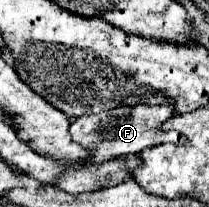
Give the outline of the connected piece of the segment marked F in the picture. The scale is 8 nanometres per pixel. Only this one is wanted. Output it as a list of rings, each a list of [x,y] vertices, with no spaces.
[[[160,104],[160,106],[118,106],[118,108],[112,108],[112,110],[106,110],[106,112],[100,112],[100,114],[88,114],[88,116],[82,116],[82,118],[76,118],[76,122],[70,124],[70,134],[72,134],[72,140],[78,142],[82,148],[88,150],[90,154],[90,160],[86,162],[92,162],[92,164],[100,164],[104,160],[110,160],[110,158],[118,158],[120,154],[140,154],[144,148],[152,148],[152,146],[158,146],[158,144],[164,144],[164,142],[173,142],[174,144],[183,144],[184,136],[174,130],[170,132],[162,132],[160,126],[174,114],[174,108],[172,104]]]

